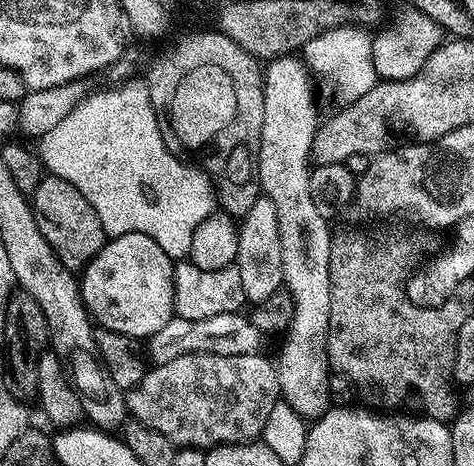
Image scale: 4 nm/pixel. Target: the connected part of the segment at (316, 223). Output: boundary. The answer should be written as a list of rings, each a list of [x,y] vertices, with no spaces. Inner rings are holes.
[[[290,55],[288,57],[274,57],[264,66],[263,69],[263,84],[265,86],[265,102],[263,103],[263,135],[261,136],[261,146],[257,152],[257,172],[255,174],[256,184],[259,186],[260,192],[264,196],[271,199],[271,203],[275,205],[275,215],[279,223],[279,247],[283,251],[283,275],[285,276],[284,288],[293,296],[293,318],[289,324],[287,332],[284,334],[285,342],[281,345],[281,354],[275,357],[277,366],[277,378],[279,379],[279,387],[281,388],[281,397],[290,405],[295,412],[306,419],[316,419],[322,417],[323,414],[331,407],[331,398],[329,396],[329,386],[331,384],[331,366],[329,364],[329,352],[325,346],[325,341],[329,338],[329,312],[331,311],[331,291],[329,290],[329,255],[331,253],[331,243],[333,242],[333,234],[331,232],[330,222],[323,215],[319,215],[318,208],[314,206],[314,201],[311,199],[310,188],[308,187],[309,175],[311,170],[311,154],[310,145],[315,139],[315,131],[319,124],[319,116],[317,117],[317,109],[313,106],[313,91],[309,87],[310,72],[304,60],[300,56]]]

